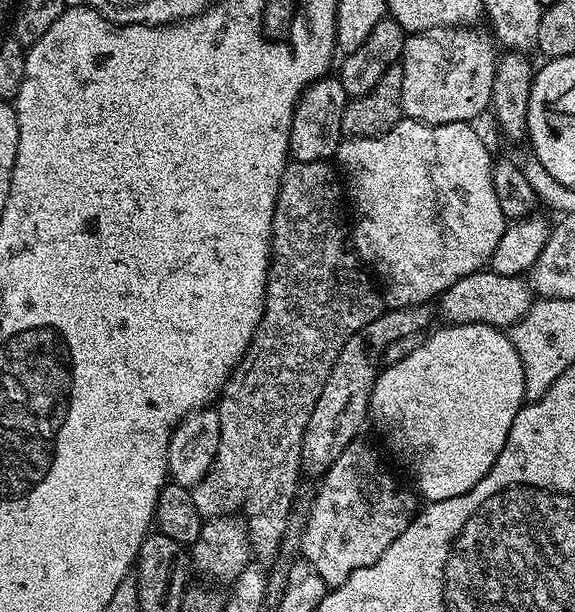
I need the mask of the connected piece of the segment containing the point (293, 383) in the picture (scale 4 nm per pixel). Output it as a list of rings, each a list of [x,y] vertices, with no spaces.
[[[291,162],[283,172],[271,223],[271,266],[267,269],[263,317],[251,345],[217,397],[221,418],[217,454],[209,474],[191,489],[193,502],[205,518],[241,514],[247,522],[251,551],[263,562],[273,559],[283,544],[287,519],[295,504],[295,487],[301,477],[303,435],[313,406],[321,398],[325,378],[329,378],[329,370],[333,370],[333,362],[337,362],[337,354],[341,354],[347,339],[385,310],[380,289],[371,285],[372,277],[349,247],[349,232],[345,224],[343,228],[343,216],[339,213],[339,199],[342,201],[344,196],[340,177],[330,163]]]

